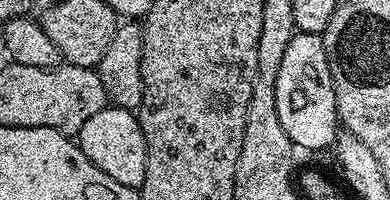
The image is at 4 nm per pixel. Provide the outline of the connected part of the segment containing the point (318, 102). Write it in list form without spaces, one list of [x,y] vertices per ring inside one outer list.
[[[295,33],[288,41],[288,49],[284,49],[280,60],[280,73],[276,73],[276,113],[280,113],[280,125],[284,125],[284,133],[288,133],[295,148],[322,151],[337,140],[340,124],[336,89],[321,35]]]

